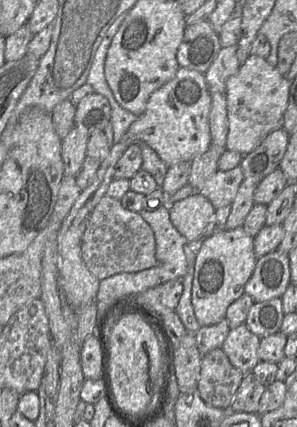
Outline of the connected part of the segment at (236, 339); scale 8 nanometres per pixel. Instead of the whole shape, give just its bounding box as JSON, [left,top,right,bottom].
[221,323,260,374]

